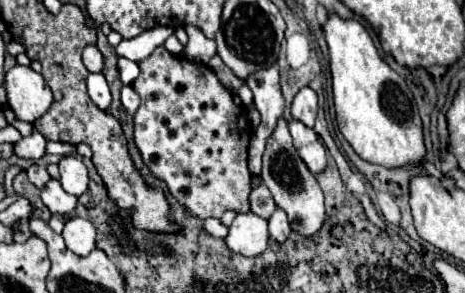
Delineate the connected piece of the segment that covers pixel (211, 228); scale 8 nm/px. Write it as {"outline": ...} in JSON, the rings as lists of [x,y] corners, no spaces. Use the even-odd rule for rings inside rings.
{"outline":[[[213,217],[205,221],[203,229],[205,229],[211,237],[219,237],[219,239],[223,239],[223,237],[227,235],[227,227],[223,227],[223,225],[219,223],[219,219],[213,219]]]}

